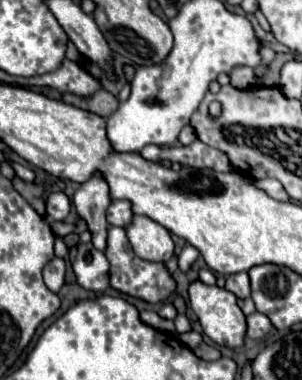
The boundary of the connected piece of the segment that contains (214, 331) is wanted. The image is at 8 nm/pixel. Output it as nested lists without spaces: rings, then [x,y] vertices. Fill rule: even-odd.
[[[202,281],[190,285],[190,305],[198,315],[204,333],[224,347],[242,347],[246,337],[246,316],[238,306],[238,299],[234,293],[208,287]],[[226,315],[234,315],[232,319]]]

